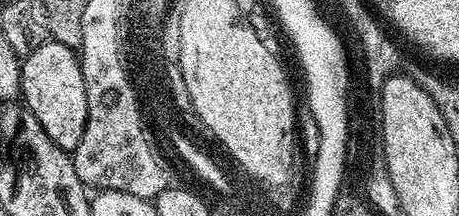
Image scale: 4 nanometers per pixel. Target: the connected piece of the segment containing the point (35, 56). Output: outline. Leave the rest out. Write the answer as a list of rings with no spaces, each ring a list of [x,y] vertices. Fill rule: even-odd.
[[[51,38],[24,57],[21,60],[19,96],[24,107],[28,108],[31,114],[35,114],[39,126],[47,130],[47,138],[51,138],[51,142],[66,150],[76,148],[85,129],[85,119],[89,111],[81,60],[72,47]]]

